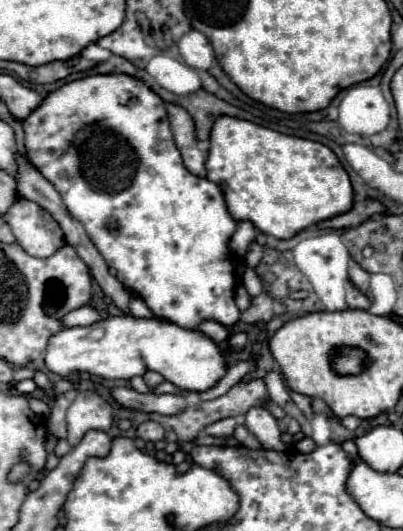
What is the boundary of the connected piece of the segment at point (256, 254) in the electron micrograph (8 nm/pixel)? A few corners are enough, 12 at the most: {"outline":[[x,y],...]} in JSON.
{"outline":[[250,243],[244,261],[256,267],[262,259],[262,245]]}

